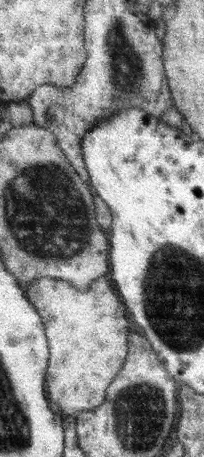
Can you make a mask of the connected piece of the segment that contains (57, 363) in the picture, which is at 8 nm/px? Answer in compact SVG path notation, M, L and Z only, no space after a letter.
M109 275L99 277L88 290L76 289L69 281L43 277L31 282L25 293L39 310L44 323L48 325L48 339L52 345L52 359L50 359L46 381L49 400L61 406L62 416L78 417L80 412L96 409L107 399L107 391L116 379L116 375L123 371L129 351L129 309L124 304L117 287Z

